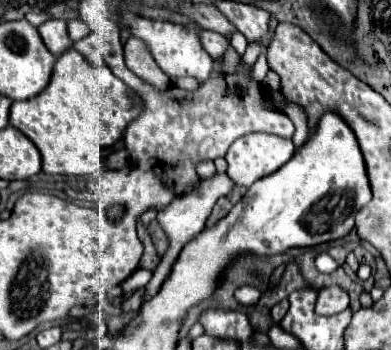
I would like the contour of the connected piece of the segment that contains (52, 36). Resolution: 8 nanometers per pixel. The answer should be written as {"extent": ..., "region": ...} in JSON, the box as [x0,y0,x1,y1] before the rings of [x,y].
{"extent":[39,20,73,56],"region":[[[49,20],[39,26],[39,34],[47,50],[55,56],[63,54],[73,46],[69,34],[67,34],[67,22],[65,20]]]}

